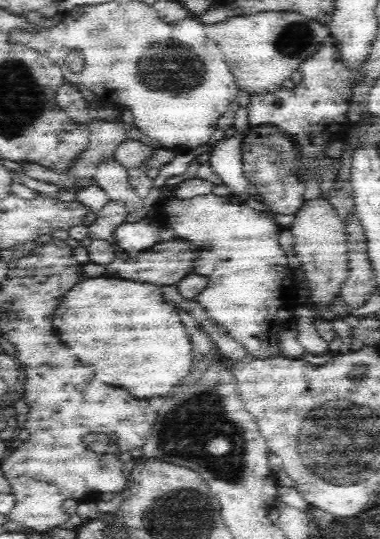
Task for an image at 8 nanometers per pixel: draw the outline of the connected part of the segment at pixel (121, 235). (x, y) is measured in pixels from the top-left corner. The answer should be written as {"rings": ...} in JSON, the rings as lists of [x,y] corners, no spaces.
{"rings":[[[147,219],[134,223],[123,223],[115,230],[115,240],[129,256],[147,252],[153,245],[161,242],[160,226],[155,221]]]}

